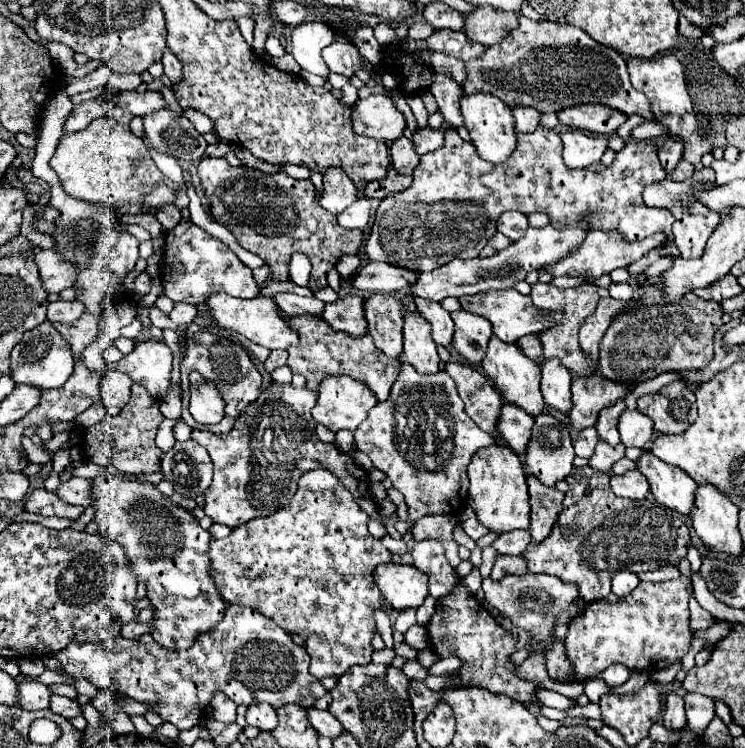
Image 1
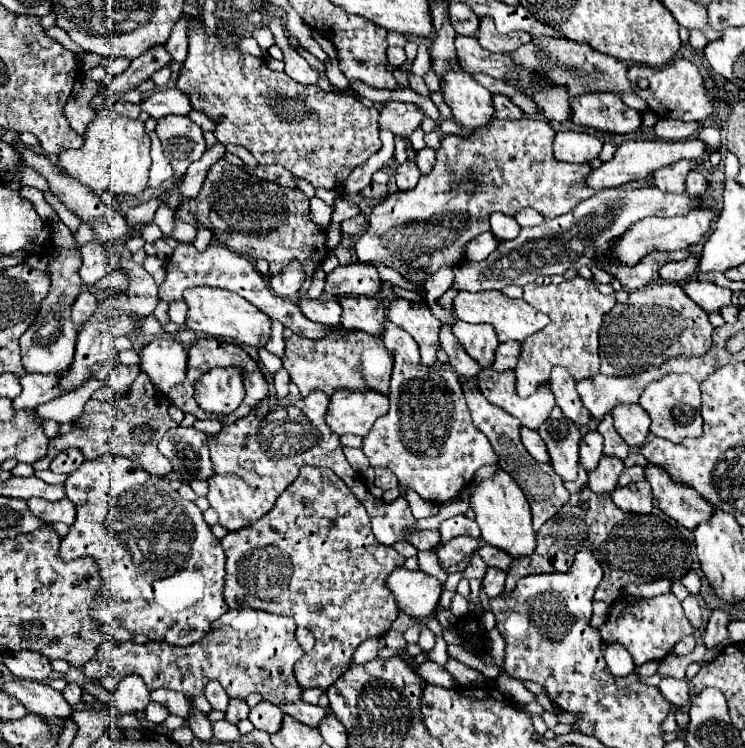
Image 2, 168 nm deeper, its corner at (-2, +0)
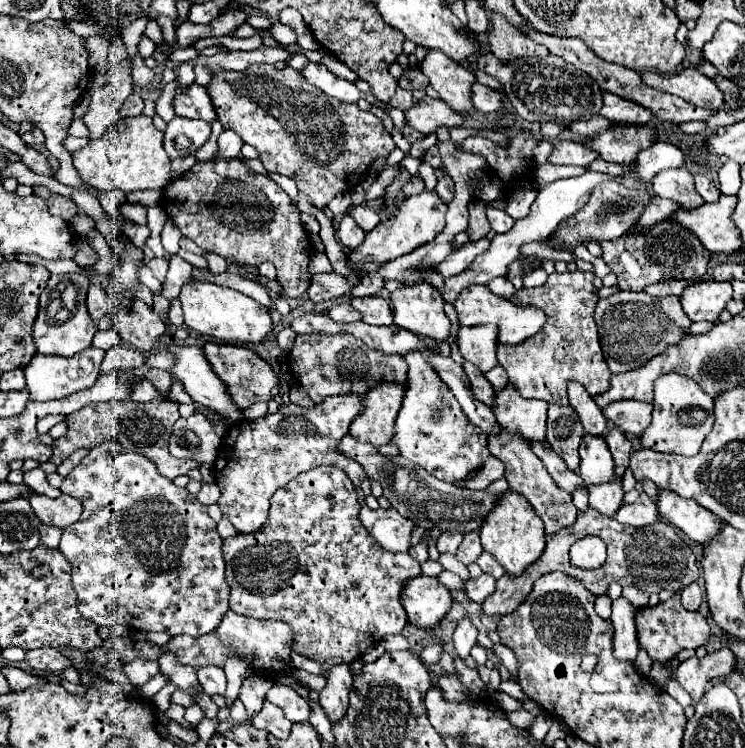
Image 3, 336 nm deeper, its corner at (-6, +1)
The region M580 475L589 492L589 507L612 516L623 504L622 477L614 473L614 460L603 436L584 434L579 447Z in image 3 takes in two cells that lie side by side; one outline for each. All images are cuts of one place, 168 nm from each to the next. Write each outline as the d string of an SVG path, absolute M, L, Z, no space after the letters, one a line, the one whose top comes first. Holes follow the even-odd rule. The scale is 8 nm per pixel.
M585 433L580 443L579 456L577 474L586 487L614 479L614 460L603 436Z
M614 476L613 480L603 484L590 484L587 486L589 492L589 507L598 510L602 515L612 516L623 504L624 489L622 477Z

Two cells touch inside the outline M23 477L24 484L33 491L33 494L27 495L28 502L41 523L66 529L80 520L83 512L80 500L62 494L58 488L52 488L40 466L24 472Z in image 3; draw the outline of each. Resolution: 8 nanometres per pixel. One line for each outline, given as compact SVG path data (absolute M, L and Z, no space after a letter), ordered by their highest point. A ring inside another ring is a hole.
M34 468L34 470L28 470L24 472L23 476L24 484L28 485L34 493L46 495L49 498L56 499L61 496L61 490L58 488L52 488L48 484L46 473L40 468Z
M33 492L33 494L27 495L27 499L41 523L62 529L78 522L83 512L80 500L66 494L61 494L58 498L52 499L46 495Z

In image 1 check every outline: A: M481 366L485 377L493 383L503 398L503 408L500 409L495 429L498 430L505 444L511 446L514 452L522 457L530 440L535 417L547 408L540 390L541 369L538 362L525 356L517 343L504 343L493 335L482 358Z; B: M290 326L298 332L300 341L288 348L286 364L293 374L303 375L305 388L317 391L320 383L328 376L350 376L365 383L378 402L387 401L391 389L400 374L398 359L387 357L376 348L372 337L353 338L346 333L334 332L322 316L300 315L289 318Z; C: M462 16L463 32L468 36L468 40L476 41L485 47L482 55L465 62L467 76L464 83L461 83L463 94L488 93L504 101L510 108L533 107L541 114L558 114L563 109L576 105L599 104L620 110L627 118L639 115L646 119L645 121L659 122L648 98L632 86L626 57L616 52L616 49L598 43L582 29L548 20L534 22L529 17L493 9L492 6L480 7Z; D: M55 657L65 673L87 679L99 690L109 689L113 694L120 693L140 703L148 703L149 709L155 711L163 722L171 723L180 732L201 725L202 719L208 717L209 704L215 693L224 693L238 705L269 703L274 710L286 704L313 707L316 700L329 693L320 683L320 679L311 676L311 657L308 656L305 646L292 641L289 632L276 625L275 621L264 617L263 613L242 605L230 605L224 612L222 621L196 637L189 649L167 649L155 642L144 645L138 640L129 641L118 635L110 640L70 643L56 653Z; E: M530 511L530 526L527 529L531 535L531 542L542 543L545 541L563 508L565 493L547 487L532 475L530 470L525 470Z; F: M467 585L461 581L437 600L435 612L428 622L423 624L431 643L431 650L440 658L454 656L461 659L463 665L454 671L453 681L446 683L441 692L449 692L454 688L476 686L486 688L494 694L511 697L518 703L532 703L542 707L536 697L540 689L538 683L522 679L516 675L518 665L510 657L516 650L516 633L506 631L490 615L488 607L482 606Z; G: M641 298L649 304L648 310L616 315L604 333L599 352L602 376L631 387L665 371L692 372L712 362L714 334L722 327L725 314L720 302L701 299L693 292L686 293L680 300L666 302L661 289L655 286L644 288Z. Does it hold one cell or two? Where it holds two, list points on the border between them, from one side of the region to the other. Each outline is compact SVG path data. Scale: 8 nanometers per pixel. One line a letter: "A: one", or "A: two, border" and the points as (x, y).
A: two, border (503, 401), (505, 400), (516, 405), (534, 417)
B: one
C: two, border (519, 16), (517, 25), (507, 35), (497, 43), (485, 47)
D: one
E: one
F: one
G: one

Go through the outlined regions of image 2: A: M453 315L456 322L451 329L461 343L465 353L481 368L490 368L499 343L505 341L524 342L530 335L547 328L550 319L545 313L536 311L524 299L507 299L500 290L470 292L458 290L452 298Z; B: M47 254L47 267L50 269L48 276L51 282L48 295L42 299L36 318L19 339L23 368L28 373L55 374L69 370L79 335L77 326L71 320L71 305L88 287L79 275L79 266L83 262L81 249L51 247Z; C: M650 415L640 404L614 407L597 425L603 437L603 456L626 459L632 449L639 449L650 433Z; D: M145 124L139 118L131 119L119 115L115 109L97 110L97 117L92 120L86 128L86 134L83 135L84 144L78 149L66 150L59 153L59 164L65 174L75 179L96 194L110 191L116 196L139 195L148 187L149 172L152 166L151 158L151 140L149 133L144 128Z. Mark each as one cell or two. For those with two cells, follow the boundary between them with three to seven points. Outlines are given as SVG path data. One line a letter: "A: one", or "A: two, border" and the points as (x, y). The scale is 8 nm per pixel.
A: two, border (456, 320), (489, 324), (494, 329), (499, 342)
B: one
C: two, border (611, 412), (613, 427), (631, 449)
D: one

